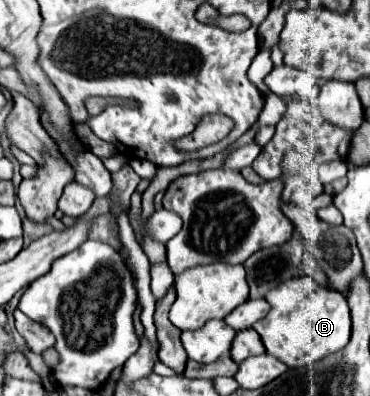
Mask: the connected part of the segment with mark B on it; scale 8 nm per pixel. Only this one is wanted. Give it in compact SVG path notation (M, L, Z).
M300 276L300 278L292 278L290 282L282 282L282 286L278 286L278 290L270 290L270 294L266 294L266 300L270 302L270 314L262 320L258 320L252 328L260 334L262 344L266 346L266 352L280 358L288 368L302 368L302 366L310 366L314 362L320 362L322 358L340 352L351 336L351 315L346 296L338 290L320 286L314 278L310 276Z

